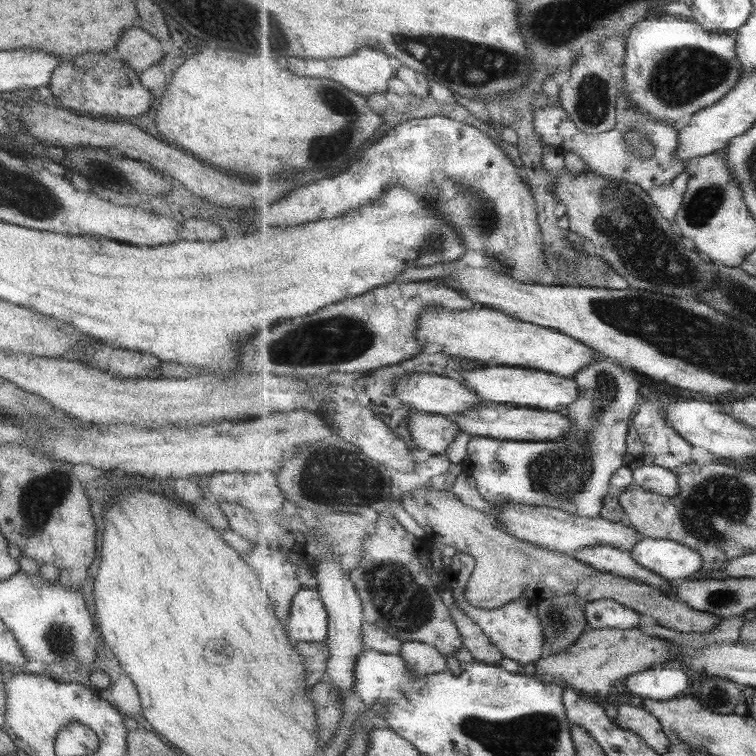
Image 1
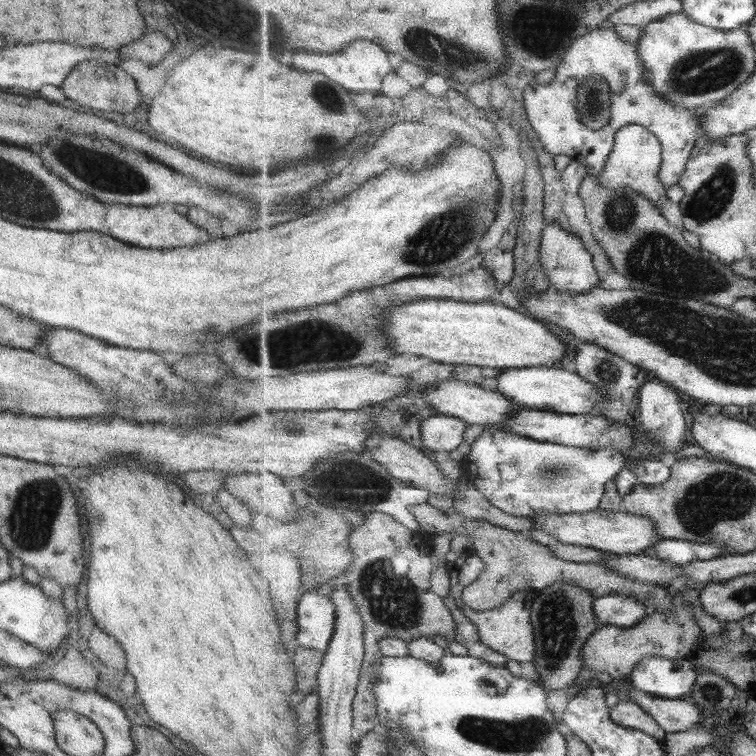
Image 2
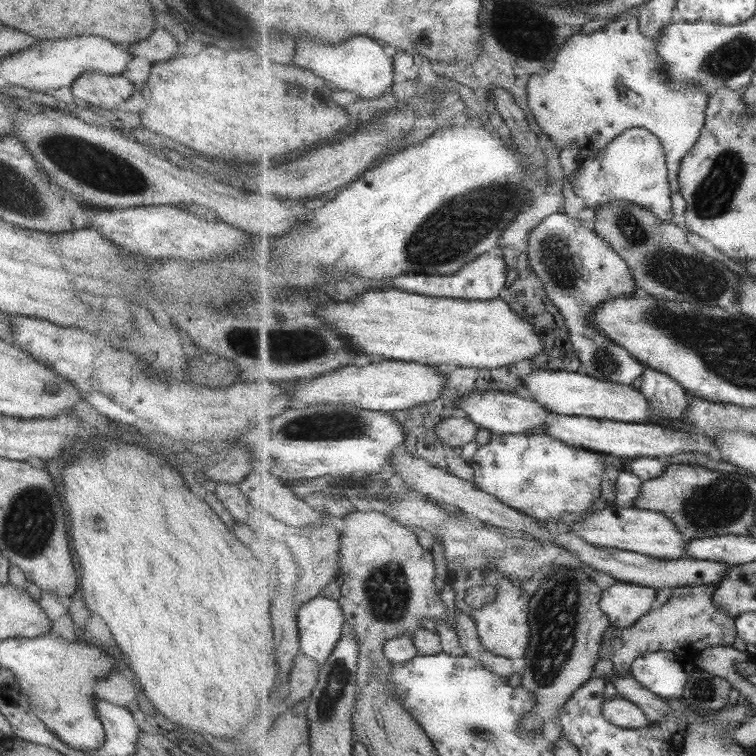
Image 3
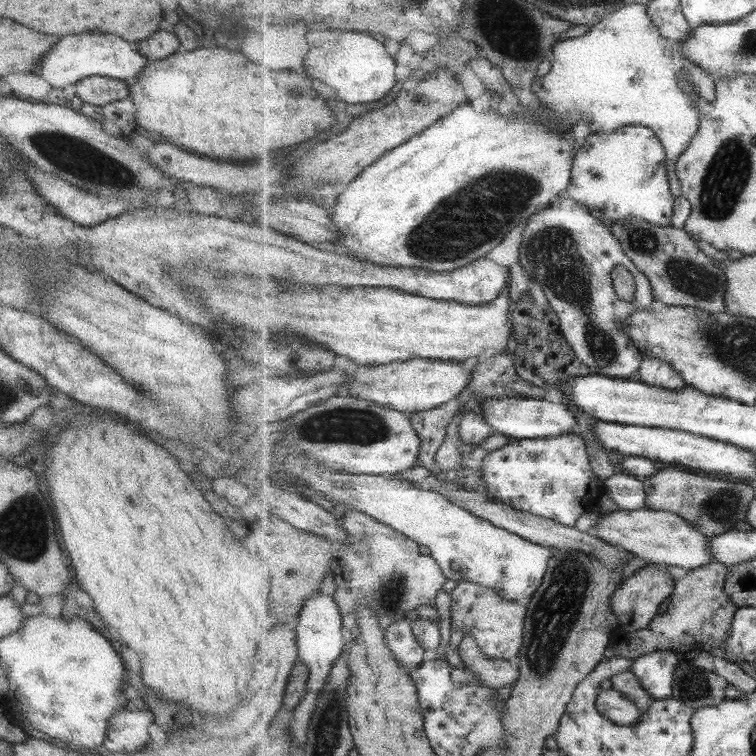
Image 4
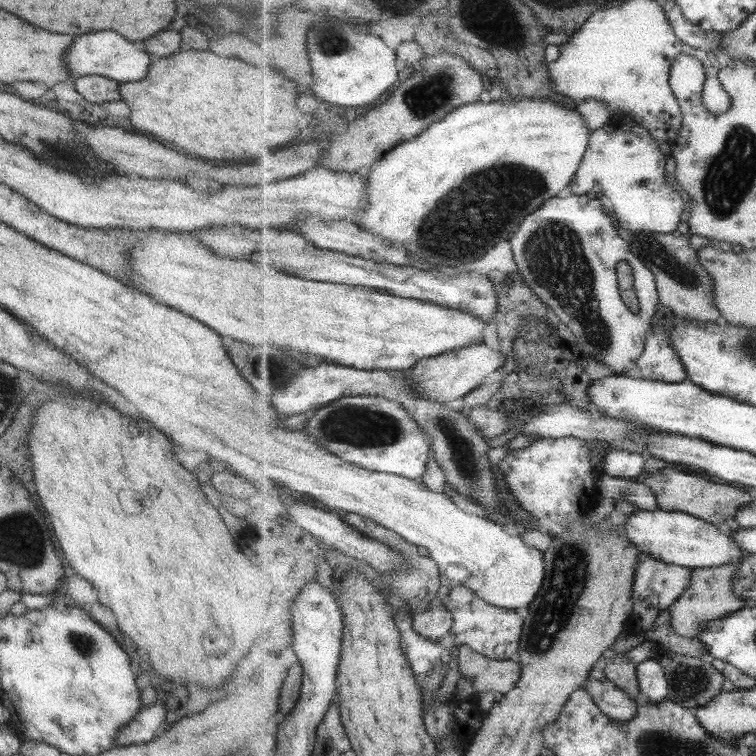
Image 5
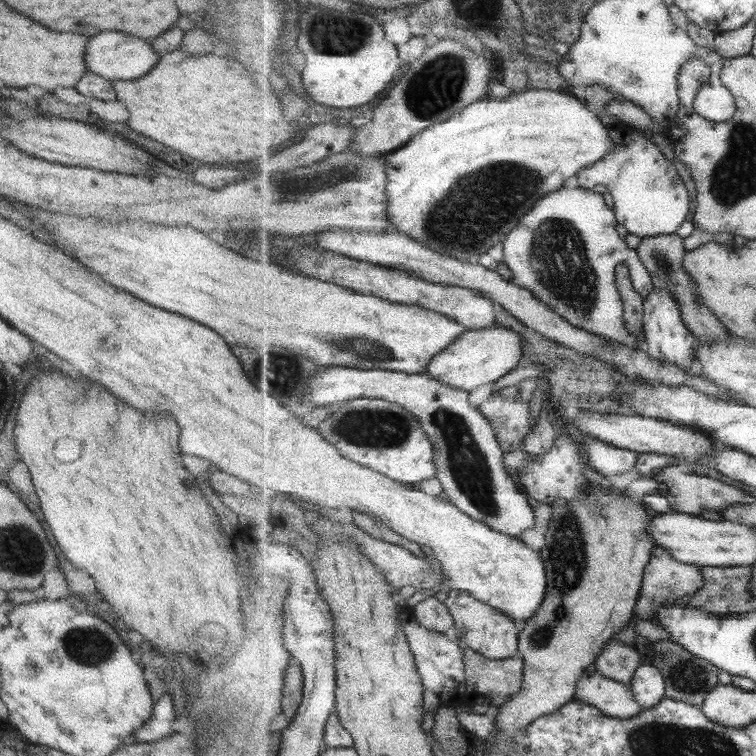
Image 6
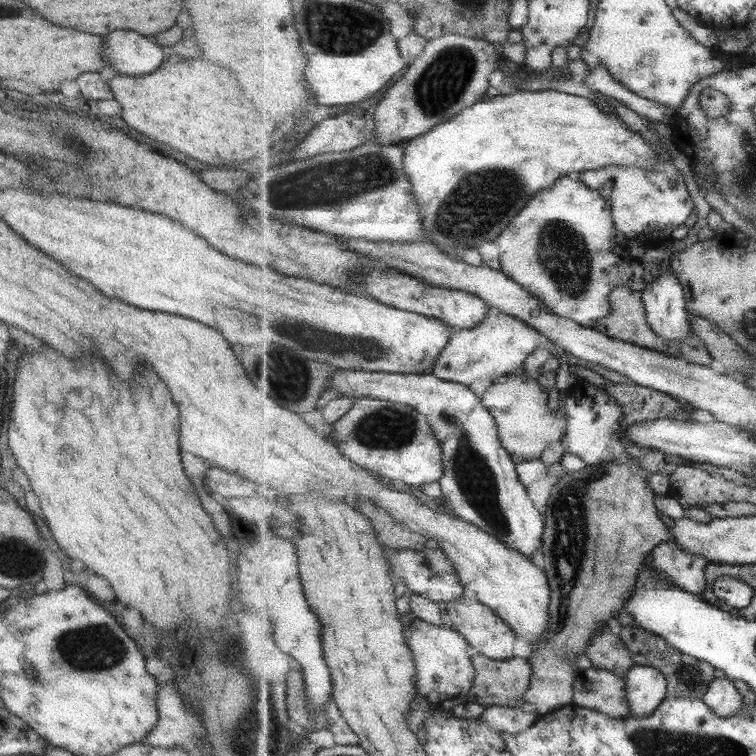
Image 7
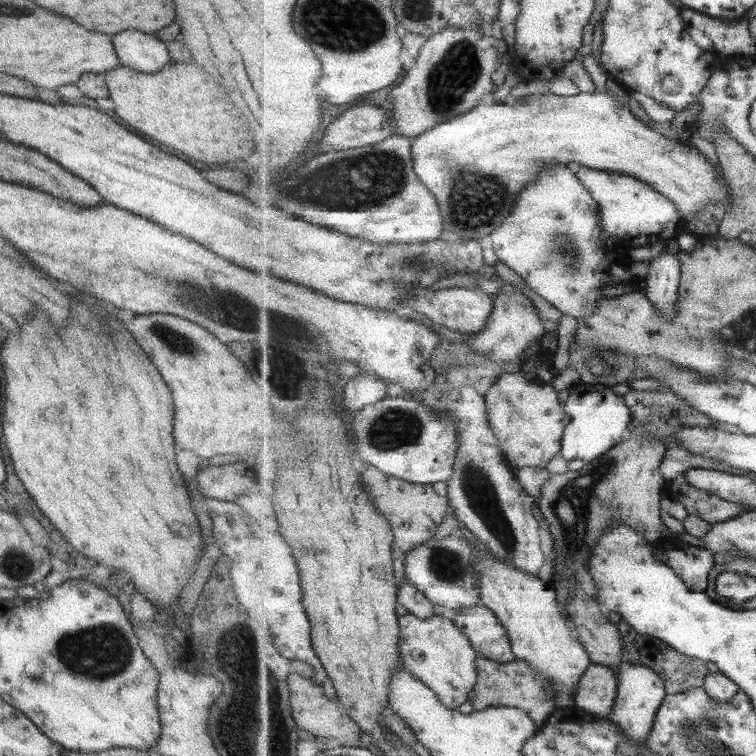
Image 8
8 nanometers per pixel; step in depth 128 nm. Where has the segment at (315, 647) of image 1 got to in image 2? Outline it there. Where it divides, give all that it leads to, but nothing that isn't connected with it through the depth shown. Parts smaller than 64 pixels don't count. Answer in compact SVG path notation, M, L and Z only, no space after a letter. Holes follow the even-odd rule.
M297 646L293 654L294 664L297 666L297 689L301 693L314 692L318 686L318 674L323 664L326 652L319 652L313 648Z

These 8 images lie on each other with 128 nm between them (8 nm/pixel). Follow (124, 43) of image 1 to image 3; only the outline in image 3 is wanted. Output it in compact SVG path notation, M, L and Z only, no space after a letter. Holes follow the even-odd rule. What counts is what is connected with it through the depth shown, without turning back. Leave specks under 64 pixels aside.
M155 28L147 38L136 43L128 43L124 47L134 57L143 57L150 63L155 63L175 57L177 44L170 32Z

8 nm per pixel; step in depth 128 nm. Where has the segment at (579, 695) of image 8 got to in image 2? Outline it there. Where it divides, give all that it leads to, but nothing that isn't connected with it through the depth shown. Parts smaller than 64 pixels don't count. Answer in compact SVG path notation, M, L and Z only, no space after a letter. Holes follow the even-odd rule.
M618 701L610 708L610 714L615 724L642 730L666 743L668 733L659 726L658 721L646 709L641 708L635 701Z

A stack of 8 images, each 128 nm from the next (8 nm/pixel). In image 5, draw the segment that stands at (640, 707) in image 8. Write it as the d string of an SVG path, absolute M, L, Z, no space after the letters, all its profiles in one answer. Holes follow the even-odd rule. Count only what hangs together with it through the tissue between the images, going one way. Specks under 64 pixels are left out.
M653 658L637 665L639 686L644 700L661 702L670 694L670 681L666 669Z

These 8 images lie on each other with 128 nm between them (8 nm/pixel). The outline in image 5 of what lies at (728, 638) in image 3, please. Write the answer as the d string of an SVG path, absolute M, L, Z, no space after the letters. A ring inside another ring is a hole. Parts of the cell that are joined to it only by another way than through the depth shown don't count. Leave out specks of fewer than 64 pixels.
M725 564L711 568L694 569L691 576L691 586L683 592L676 604L670 606L672 614L671 625L680 635L698 637L701 635L703 623L711 620L724 619L734 612L747 607L747 602L738 596L733 588L736 565Z

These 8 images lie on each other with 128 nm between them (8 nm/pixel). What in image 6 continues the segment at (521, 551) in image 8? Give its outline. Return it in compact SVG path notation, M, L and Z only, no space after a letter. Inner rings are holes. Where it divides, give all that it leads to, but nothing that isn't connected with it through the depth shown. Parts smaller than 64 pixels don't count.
M323 366L317 374L315 374L314 378L309 381L308 394L306 398L301 400L302 402L311 402L313 408L317 407L336 407L338 404L342 404L345 402L349 402L349 400L355 400L359 398L373 398L373 399L385 399L391 401L392 403L399 404L404 409L411 413L415 413L415 416L421 422L423 429L430 436L430 439L434 443L434 452L435 459L434 462L437 465L437 474L436 478L440 481L440 484L443 488L443 495L447 497L457 508L461 508L463 512L469 514L471 518L475 518L475 520L481 520L485 522L485 524L489 524L491 528L495 528L497 532L503 532L503 534L509 534L509 536L513 536L513 538L521 538L521 534L523 532L527 532L529 528L533 528L535 526L535 510L531 508L531 504L529 504L529 499L525 494L521 493L519 490L519 484L513 480L513 476L509 470L507 470L507 466L504 462L505 452L501 448L501 443L497 440L497 433L495 433L495 429L493 425L489 423L489 419L485 416L485 413L479 409L479 406L473 406L471 402L469 402L469 392L465 390L460 390L459 388L454 388L453 386L448 386L435 378L432 378L429 373L421 373L420 375L407 374L405 372L395 372L389 370L369 370L369 369L360 369L360 368L347 368L347 367L339 367L339 366Z

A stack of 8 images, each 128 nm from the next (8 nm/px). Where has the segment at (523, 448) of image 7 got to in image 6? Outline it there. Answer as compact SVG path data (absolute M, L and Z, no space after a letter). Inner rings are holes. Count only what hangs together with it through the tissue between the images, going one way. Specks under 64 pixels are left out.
M503 394L492 395L479 405L493 425L502 450L514 452L523 448L523 440L533 432L537 420L531 416L531 406L516 395L507 399Z

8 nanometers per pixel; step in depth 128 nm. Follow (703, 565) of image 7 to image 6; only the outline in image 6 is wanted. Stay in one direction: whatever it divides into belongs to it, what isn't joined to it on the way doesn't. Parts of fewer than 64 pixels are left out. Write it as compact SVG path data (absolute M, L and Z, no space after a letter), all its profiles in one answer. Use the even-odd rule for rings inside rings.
M656 545L652 552L650 563L647 564L644 572L644 582L641 588L640 597L634 616L641 617L645 620L655 620L657 611L663 606L674 604L675 602L689 598L694 593L703 588L703 575L701 567L696 564L685 564L679 561L665 549Z

